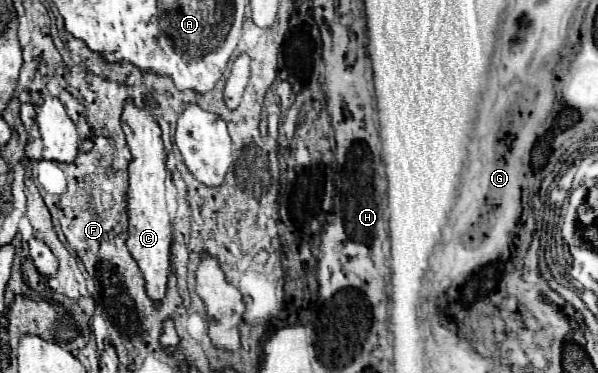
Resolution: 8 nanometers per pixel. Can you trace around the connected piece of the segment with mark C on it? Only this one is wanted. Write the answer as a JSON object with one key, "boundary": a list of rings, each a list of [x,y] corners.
{"boundary":[[[148,95],[142,105],[136,105],[132,99],[126,101],[122,111],[122,129],[126,133],[126,141],[132,153],[130,171],[130,187],[128,187],[128,251],[138,263],[146,279],[146,291],[150,299],[160,301],[166,293],[168,281],[168,257],[170,257],[170,241],[172,241],[172,223],[166,207],[166,187],[164,179],[166,171],[166,151],[162,145],[162,129],[158,119],[154,117],[154,109],[158,103],[152,95]]]}

